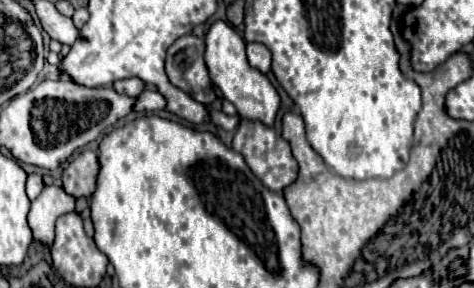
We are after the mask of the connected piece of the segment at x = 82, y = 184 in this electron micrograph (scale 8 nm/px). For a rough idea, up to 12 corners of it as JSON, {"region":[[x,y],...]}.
{"region":[[83,151],[63,169],[63,189],[89,199],[97,153]]}

